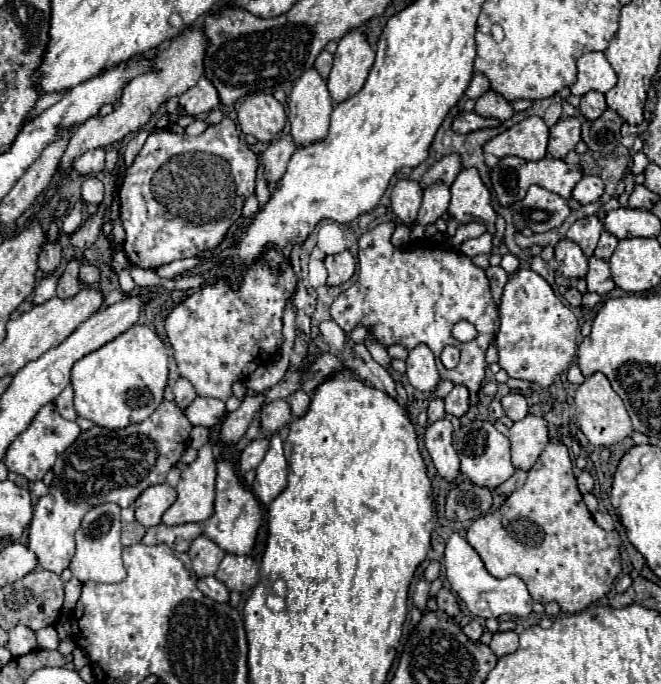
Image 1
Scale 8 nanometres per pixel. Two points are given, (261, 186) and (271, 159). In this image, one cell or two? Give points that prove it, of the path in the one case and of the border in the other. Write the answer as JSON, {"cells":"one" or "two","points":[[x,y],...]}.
{"cells":"two","points":[[260,164],[263,166],[266,182],[269,184],[269,187],[272,188]]}

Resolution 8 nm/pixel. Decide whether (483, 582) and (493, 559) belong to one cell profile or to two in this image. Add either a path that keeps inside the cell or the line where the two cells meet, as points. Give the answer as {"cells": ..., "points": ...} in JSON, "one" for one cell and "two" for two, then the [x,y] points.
{"cells":"two","points":[[464,534],[468,544],[476,550],[486,570],[494,578],[502,579],[513,575],[519,576],[526,583],[535,602]]}

